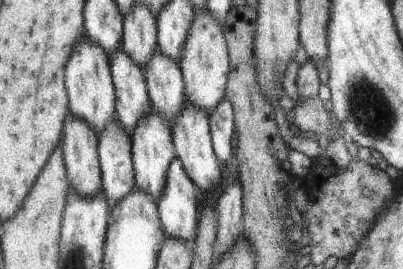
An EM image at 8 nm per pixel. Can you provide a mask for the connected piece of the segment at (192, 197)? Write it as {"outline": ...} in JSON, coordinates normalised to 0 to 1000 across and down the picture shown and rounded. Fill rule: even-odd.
{"outline":[[[437,584],[409,651],[409,695],[387,747],[412,881],[439,881],[479,911],[494,866],[496,770],[484,688]]]}

